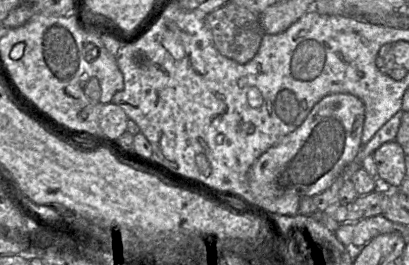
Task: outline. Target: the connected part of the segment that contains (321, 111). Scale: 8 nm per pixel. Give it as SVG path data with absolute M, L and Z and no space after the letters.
M348 93L323 97L304 122L262 153L248 171L248 184L257 196L286 194L313 197L330 187L335 178L355 159L361 148L365 119L364 103Z

